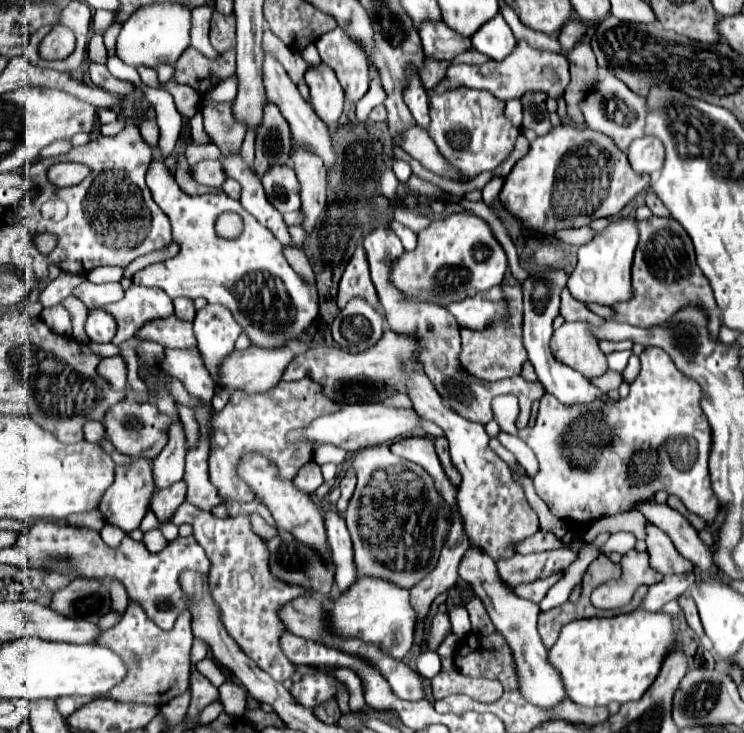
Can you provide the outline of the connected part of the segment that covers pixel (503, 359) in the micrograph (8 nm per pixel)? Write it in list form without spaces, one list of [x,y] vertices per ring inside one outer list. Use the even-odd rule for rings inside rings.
[[[501,285],[505,309],[503,313],[497,313],[493,323],[479,331],[473,329],[461,329],[461,367],[483,381],[501,381],[507,377],[521,375],[521,367],[527,361],[527,351],[523,345],[523,287],[521,285]]]

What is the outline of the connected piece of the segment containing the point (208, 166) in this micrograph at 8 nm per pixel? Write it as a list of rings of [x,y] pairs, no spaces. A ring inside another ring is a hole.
[[[197,163],[191,169],[193,169],[193,177],[207,187],[221,187],[227,179],[221,169],[221,163]]]

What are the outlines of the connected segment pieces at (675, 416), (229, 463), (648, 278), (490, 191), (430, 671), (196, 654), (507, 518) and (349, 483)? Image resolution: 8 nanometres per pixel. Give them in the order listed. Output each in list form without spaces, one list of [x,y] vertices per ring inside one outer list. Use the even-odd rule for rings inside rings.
[[[647,347],[639,357],[641,373],[631,383],[627,397],[611,401],[605,395],[587,405],[563,405],[553,395],[545,393],[541,397],[537,423],[525,429],[515,427],[515,407],[511,397],[497,397],[493,403],[495,421],[505,433],[517,435],[533,449],[539,461],[539,473],[535,475],[537,495],[547,503],[555,517],[567,519],[567,523],[577,529],[587,529],[603,517],[635,511],[639,503],[647,501],[657,491],[679,497],[691,513],[703,517],[711,527],[717,517],[717,503],[711,495],[707,469],[711,429],[707,427],[707,419],[703,419],[703,411],[699,407],[701,391],[695,387],[695,383],[691,383],[691,379],[683,377],[683,373],[675,367],[675,363],[671,363],[671,357],[663,349]]]
[[[301,379],[301,381],[281,381],[273,389],[265,393],[245,393],[231,391],[231,397],[223,411],[213,411],[211,417],[211,457],[209,457],[209,477],[223,503],[229,501],[253,501],[255,495],[251,489],[235,475],[235,463],[247,451],[259,451],[267,455],[279,469],[279,475],[285,479],[293,479],[297,471],[313,461],[315,443],[309,439],[301,439],[295,443],[287,441],[287,433],[293,429],[305,429],[313,419],[339,411],[341,405],[329,399],[323,393],[323,385]]]
[[[651,217],[649,221],[639,221],[639,237],[639,253],[635,253],[631,271],[633,297],[629,299],[629,303],[613,305],[613,311],[617,313],[615,321],[653,327],[675,315],[675,311],[685,307],[689,299],[695,299],[697,303],[701,303],[699,307],[707,311],[709,331],[713,337],[717,337],[721,325],[719,309],[713,299],[711,285],[695,261],[693,243],[687,231],[671,217]]]
[[[493,177],[485,187],[483,187],[483,201],[489,203],[489,207],[493,207],[493,203],[499,199],[503,187],[503,179],[501,177]]]
[[[425,651],[425,653],[421,653],[421,655],[417,657],[417,661],[415,661],[415,667],[417,667],[417,671],[419,671],[421,677],[431,679],[433,675],[437,675],[437,673],[441,671],[439,655],[433,653],[433,651]]]
[[[195,639],[193,651],[191,651],[191,673],[197,671],[195,665],[197,665],[201,659],[205,659],[205,655],[207,655],[207,645],[205,645],[205,643],[199,643],[199,639]]]
[[[405,371],[403,375],[407,379],[405,389],[413,407],[417,411],[423,411],[427,419],[437,423],[445,431],[451,449],[451,461],[463,475],[463,481],[459,485],[459,511],[463,515],[463,523],[467,525],[471,543],[481,545],[483,551],[487,551],[493,559],[515,555],[511,543],[535,535],[535,531],[539,531],[539,521],[523,495],[521,485],[513,481],[507,463],[489,449],[489,435],[485,431],[485,425],[467,421],[445,407],[433,383],[425,377],[423,371]]]
[[[347,469],[345,471],[345,475],[343,475],[343,479],[341,479],[341,497],[339,497],[339,501],[337,501],[337,513],[339,515],[345,515],[345,511],[347,511],[347,505],[349,505],[349,499],[353,497],[353,491],[355,491],[355,485],[357,485],[357,475],[355,475],[355,471],[353,469]]]

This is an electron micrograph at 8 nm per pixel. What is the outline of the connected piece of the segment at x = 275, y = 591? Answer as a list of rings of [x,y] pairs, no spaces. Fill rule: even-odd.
[[[183,503],[179,511],[173,515],[175,525],[189,523],[195,529],[195,539],[203,545],[209,561],[211,561],[211,595],[215,595],[215,603],[223,611],[223,623],[227,633],[237,641],[247,657],[251,657],[265,673],[269,673],[277,683],[283,683],[293,677],[297,665],[285,657],[281,651],[279,639],[287,633],[285,623],[279,619],[279,611],[297,597],[319,597],[321,601],[331,603],[335,597],[331,593],[321,595],[315,589],[307,589],[301,585],[291,585],[277,579],[269,567],[269,547],[267,539],[253,531],[249,515],[225,517],[217,519],[209,511],[197,509],[191,503]]]

